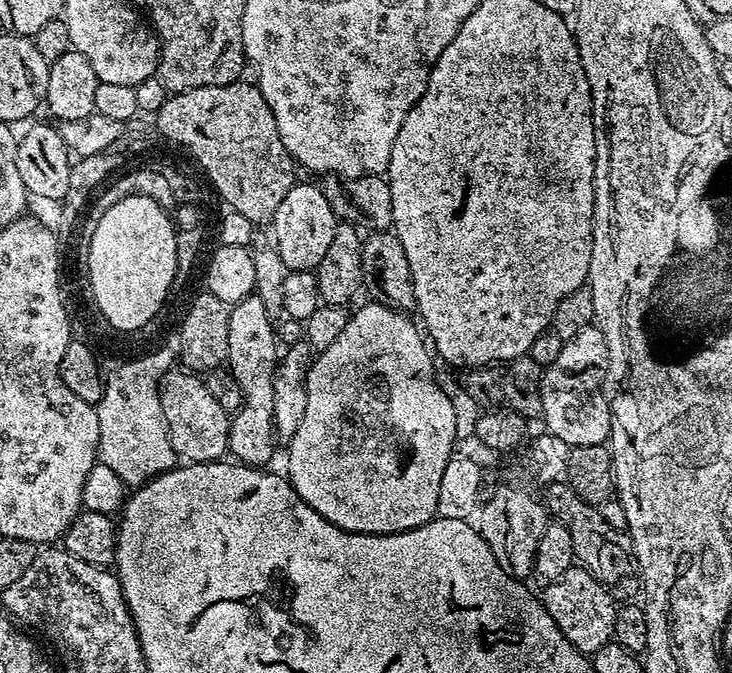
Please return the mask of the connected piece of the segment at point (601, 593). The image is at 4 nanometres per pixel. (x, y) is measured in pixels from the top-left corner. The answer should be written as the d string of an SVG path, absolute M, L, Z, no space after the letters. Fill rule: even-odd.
M573 566L562 574L562 578L551 581L545 588L548 589L542 592L542 599L548 613L575 648L591 654L613 643L618 600L601 580L594 578L583 566Z

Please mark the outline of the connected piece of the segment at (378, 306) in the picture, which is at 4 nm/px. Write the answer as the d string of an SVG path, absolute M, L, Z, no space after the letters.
M372 303L376 304L364 304L357 312L353 311L349 315L346 327L342 329L342 334L338 334L338 338L334 338L334 342L330 342L330 346L319 349L318 355L308 368L306 414L298 426L298 430L294 430L294 438L287 441L286 444L286 448L288 448L288 472L286 471L286 476L292 481L294 490L298 495L331 524L336 524L347 532L386 534L387 532L405 532L411 528L417 528L430 522L437 515L436 507L439 502L439 487L443 470L446 469L446 464L454 453L452 443L457 443L458 437L455 432L454 408L452 408L449 398L443 393L442 386L436 379L438 368L436 364L432 365L433 353L418 327L417 321L415 319L412 321L408 317L411 315L407 311L394 308L391 304Z

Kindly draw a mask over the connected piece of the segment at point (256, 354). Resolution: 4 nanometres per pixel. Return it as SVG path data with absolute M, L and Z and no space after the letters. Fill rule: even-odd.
M256 294L239 300L230 308L230 350L226 367L234 374L242 390L244 407L231 417L228 451L241 464L267 465L272 447L278 444L274 426L274 370L278 363L278 337L274 323L267 317L262 300Z

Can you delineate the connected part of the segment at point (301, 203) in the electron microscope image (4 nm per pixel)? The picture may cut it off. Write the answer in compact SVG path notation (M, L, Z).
M303 182L293 184L290 194L282 198L282 206L278 206L276 216L270 222L270 229L276 235L275 255L285 264L288 272L315 270L334 239L337 223L334 210L330 210L330 202L326 202L326 194L319 186Z

